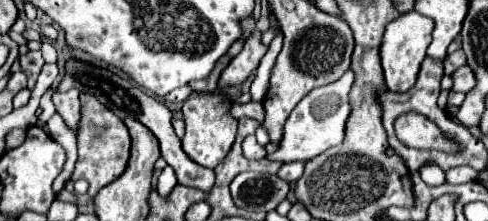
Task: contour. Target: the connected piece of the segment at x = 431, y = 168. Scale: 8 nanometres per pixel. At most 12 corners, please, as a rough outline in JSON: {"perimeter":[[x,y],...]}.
{"perimeter":[[434,164],[418,170],[420,178],[430,186],[444,182],[442,168]]}

